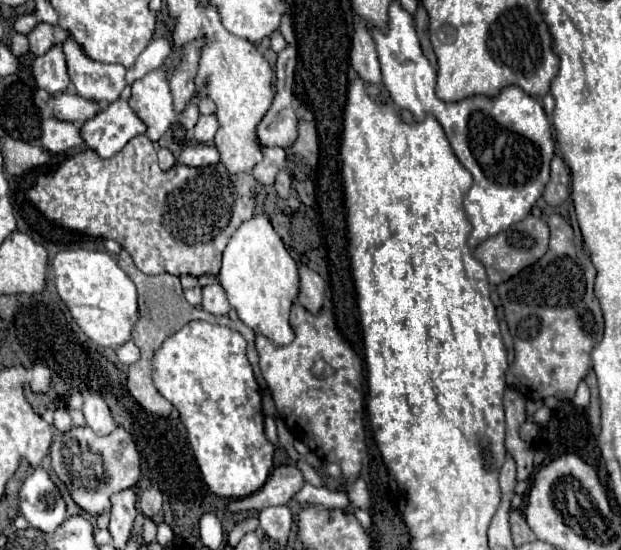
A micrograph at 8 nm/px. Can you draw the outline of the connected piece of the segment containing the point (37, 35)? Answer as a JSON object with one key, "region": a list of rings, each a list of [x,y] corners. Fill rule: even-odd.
{"region":[[[39,22],[33,32],[29,34],[29,46],[31,46],[31,52],[35,56],[43,56],[49,48],[55,46],[55,28],[51,24],[43,24]]]}

